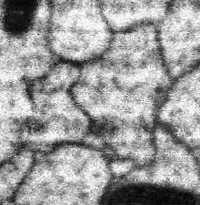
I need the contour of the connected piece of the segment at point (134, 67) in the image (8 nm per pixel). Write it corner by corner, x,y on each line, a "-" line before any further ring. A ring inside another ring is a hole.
143,23
141,27
115,33
113,43
105,55
91,63
83,63
81,77
73,85
71,93
77,105
91,115
93,131
99,133
119,157
131,157
137,167
143,167
155,159
155,145
143,141
145,135
151,135
153,141
153,129
157,125
155,109
159,105
157,99
161,99
161,95
165,95
165,91
173,85
173,79
167,77
169,73
161,61
157,43
157,27
153,23
-
157,67
159,77
155,73
-
157,81
159,91
155,91

